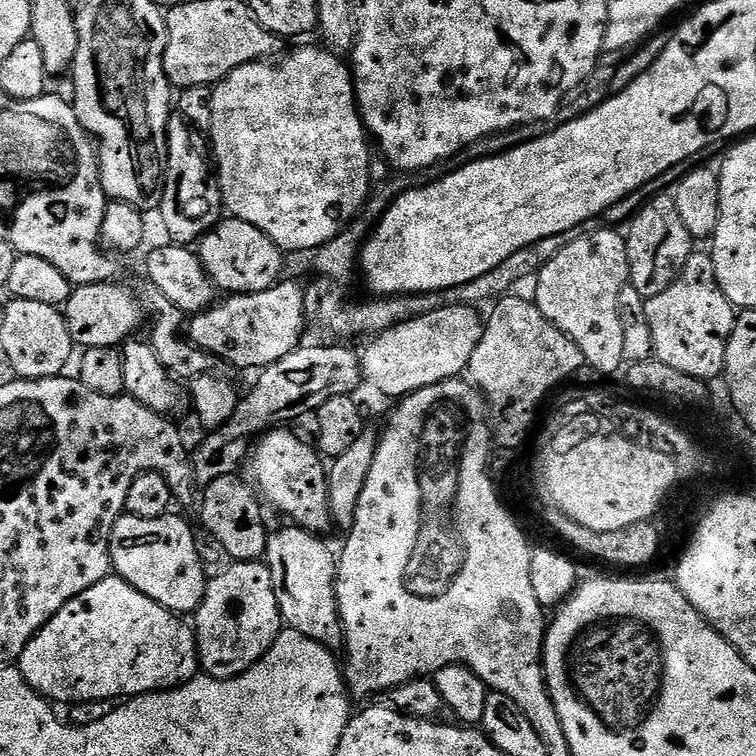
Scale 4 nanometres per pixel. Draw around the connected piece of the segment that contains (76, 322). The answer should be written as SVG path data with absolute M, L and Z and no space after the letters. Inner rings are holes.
M109 282L106 284L81 284L73 287L70 298L63 304L62 311L64 313L64 321L72 335L73 345L79 346L81 349L94 347L116 348L125 342L133 339L137 335L136 332L140 328L140 323L145 323L146 312L142 307L137 293L132 292L128 288L123 288L120 282Z

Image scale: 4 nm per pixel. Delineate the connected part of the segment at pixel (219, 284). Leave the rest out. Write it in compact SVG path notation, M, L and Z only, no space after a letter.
M235 218L221 219L210 229L198 242L198 255L213 285L224 294L261 292L279 284L285 275L286 256L282 249L269 236L262 234L258 226L250 226L250 222Z

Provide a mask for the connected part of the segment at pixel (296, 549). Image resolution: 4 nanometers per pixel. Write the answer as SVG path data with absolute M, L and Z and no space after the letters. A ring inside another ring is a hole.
M287 527L269 535L266 553L281 621L291 631L306 634L306 638L326 648L339 649L344 643L344 625L340 622L340 610L336 606L337 557L320 541L323 539L319 535L305 528Z

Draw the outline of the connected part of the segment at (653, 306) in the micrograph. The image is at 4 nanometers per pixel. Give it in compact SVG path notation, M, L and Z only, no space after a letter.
M693 251L676 281L666 286L662 294L647 297L644 305L646 322L650 322L650 334L654 338L655 359L705 382L723 373L728 335L734 330L738 312L726 294L722 294L714 274L714 262L707 251Z

